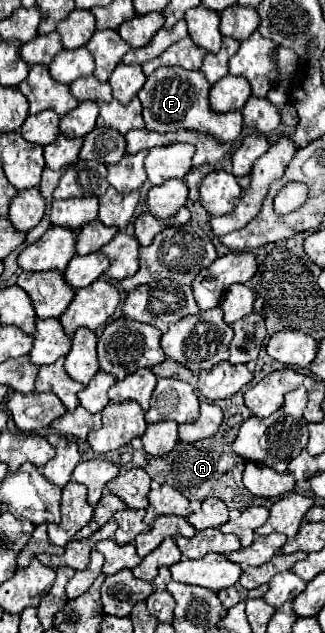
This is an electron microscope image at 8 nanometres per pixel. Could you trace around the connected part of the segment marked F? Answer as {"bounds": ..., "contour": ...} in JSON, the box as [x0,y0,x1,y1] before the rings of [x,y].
{"bounds":[138,67,242,143],"contour":[[[160,67],[146,79],[146,85],[138,91],[142,101],[142,115],[146,121],[146,129],[154,129],[158,133],[178,131],[178,129],[196,129],[200,133],[214,135],[222,143],[232,143],[242,129],[242,113],[214,113],[208,105],[210,83],[202,71],[188,71],[184,67]]]}

